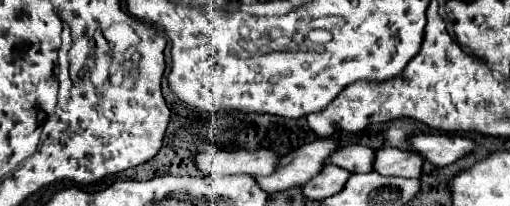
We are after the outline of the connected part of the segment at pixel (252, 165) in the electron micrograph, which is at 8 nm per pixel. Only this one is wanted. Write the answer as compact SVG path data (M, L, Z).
M209 146L205 152L193 156L195 168L207 176L267 176L275 172L277 160L279 154L273 150L219 150L217 146Z

